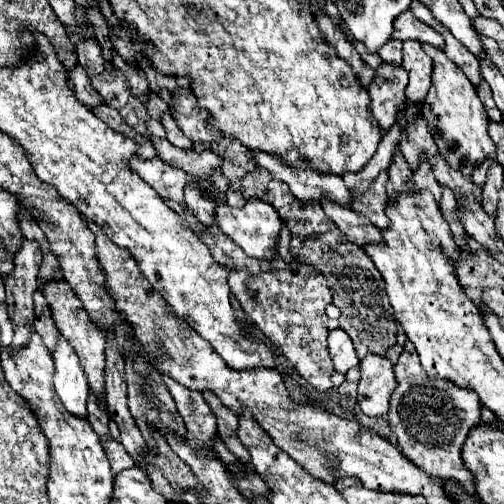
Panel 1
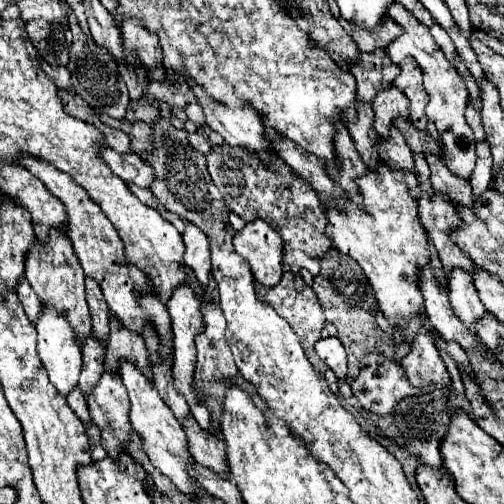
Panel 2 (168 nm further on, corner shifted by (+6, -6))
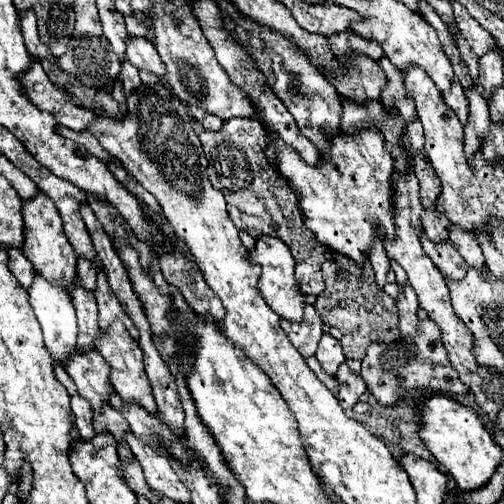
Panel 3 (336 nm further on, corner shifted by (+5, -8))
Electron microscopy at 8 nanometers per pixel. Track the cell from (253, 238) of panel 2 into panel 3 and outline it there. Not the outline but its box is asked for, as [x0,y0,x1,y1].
[251,236,305,322]

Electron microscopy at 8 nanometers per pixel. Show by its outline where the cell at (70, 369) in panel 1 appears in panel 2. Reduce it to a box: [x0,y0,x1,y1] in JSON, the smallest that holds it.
[36,306,82,396]

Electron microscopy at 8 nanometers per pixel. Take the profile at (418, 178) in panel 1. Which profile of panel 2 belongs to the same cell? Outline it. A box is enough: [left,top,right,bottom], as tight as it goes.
[380,128,416,174]

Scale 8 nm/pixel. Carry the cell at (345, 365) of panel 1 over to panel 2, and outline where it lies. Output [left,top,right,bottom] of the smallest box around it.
[316,338,348,380]

